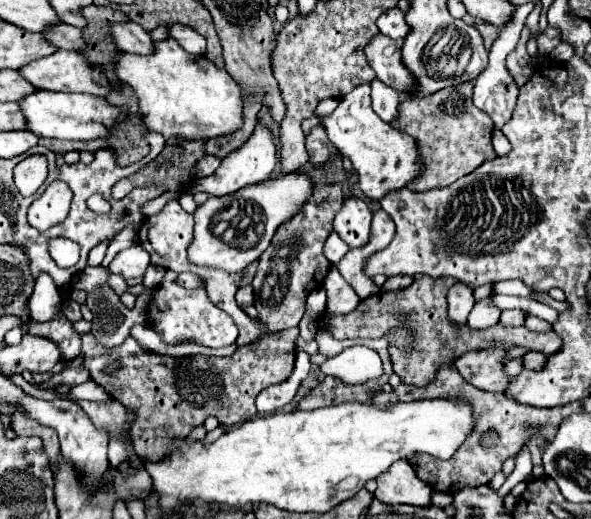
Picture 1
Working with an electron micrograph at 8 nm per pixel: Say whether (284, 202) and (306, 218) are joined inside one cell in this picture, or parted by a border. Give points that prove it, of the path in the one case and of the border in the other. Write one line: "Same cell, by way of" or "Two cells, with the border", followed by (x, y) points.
Two cells, with the border (276, 230), (284, 222), (292, 219), (293, 215), (297, 214), (297, 211), (300, 211), (306, 200), (312, 196), (314, 190)

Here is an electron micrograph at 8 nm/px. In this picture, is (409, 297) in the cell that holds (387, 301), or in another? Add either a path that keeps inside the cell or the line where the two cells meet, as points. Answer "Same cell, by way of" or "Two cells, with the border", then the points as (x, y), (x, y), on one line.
Same cell, by way of (404, 309)

